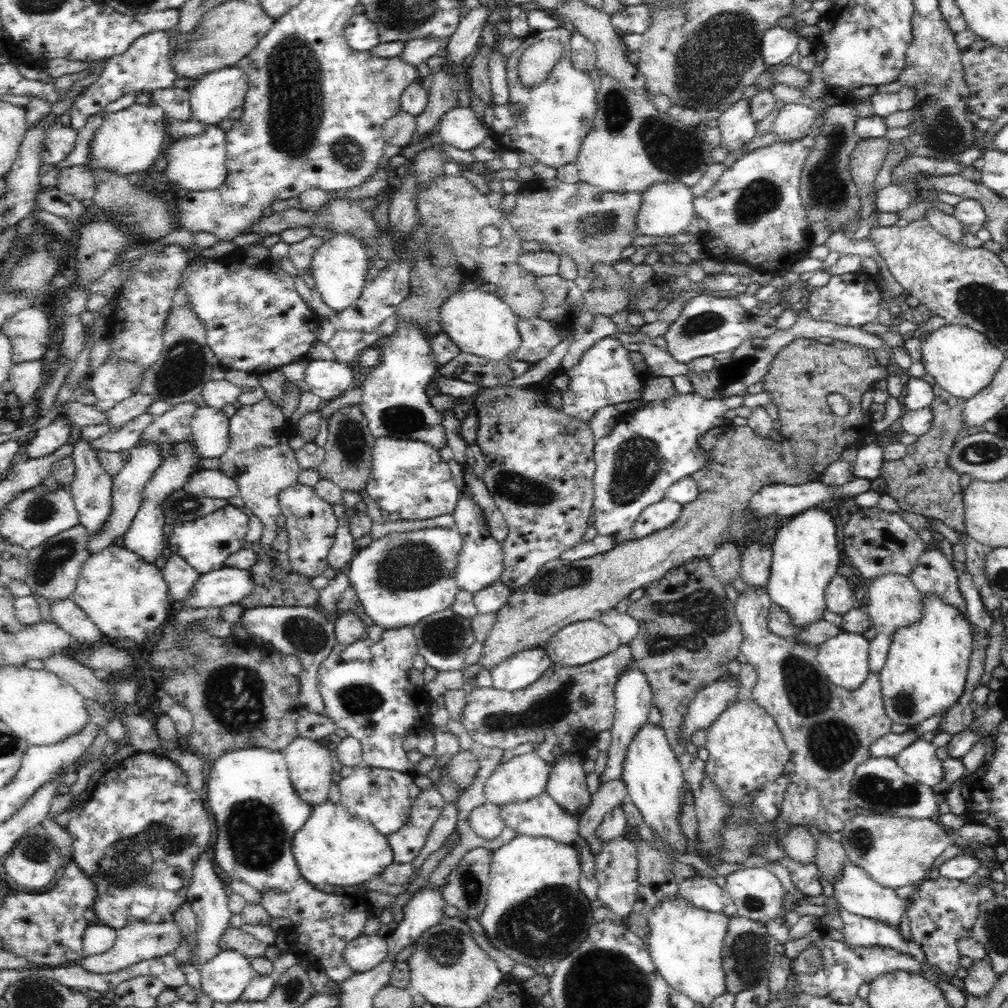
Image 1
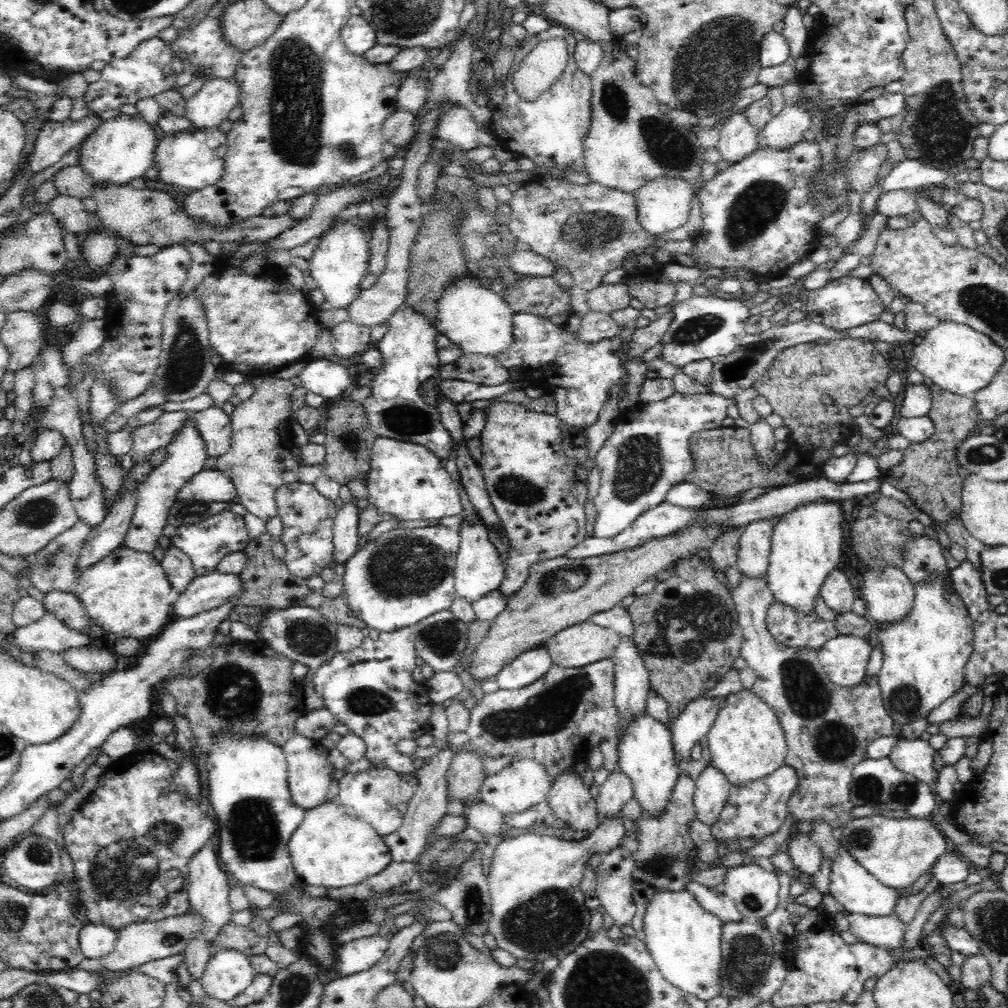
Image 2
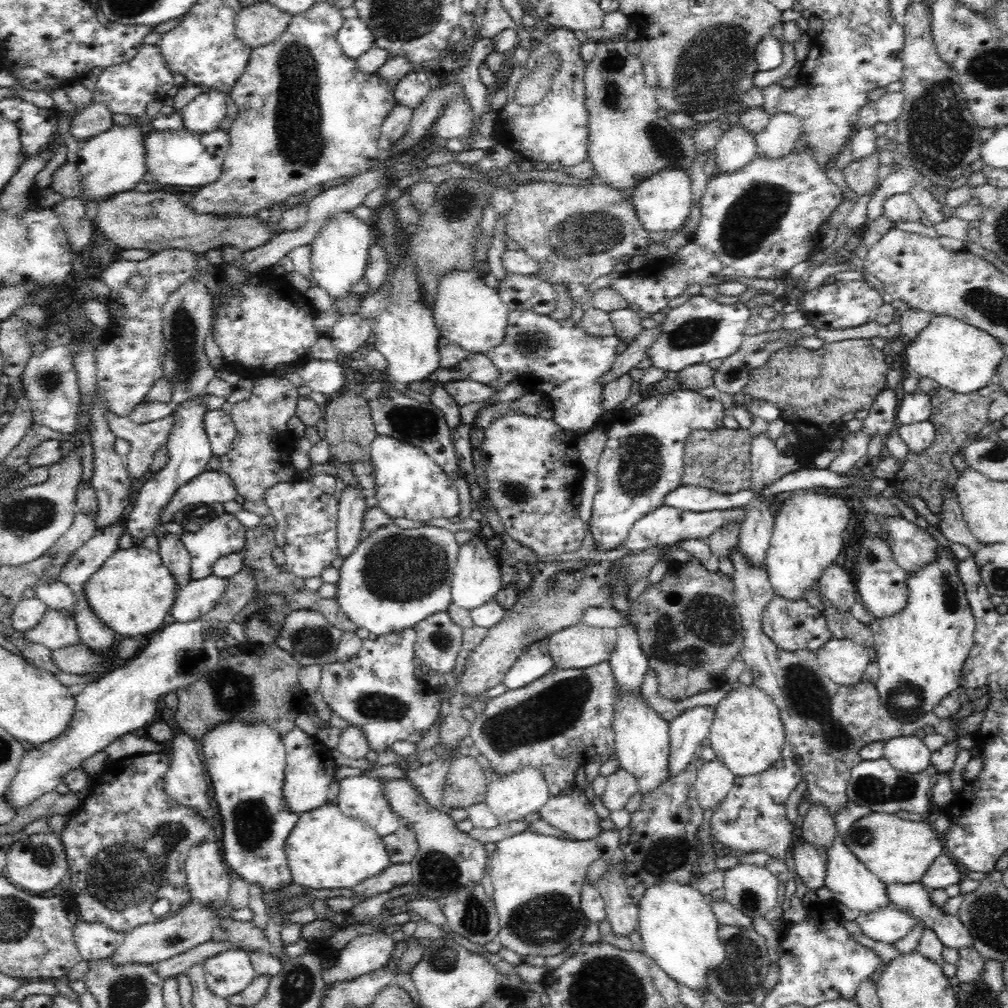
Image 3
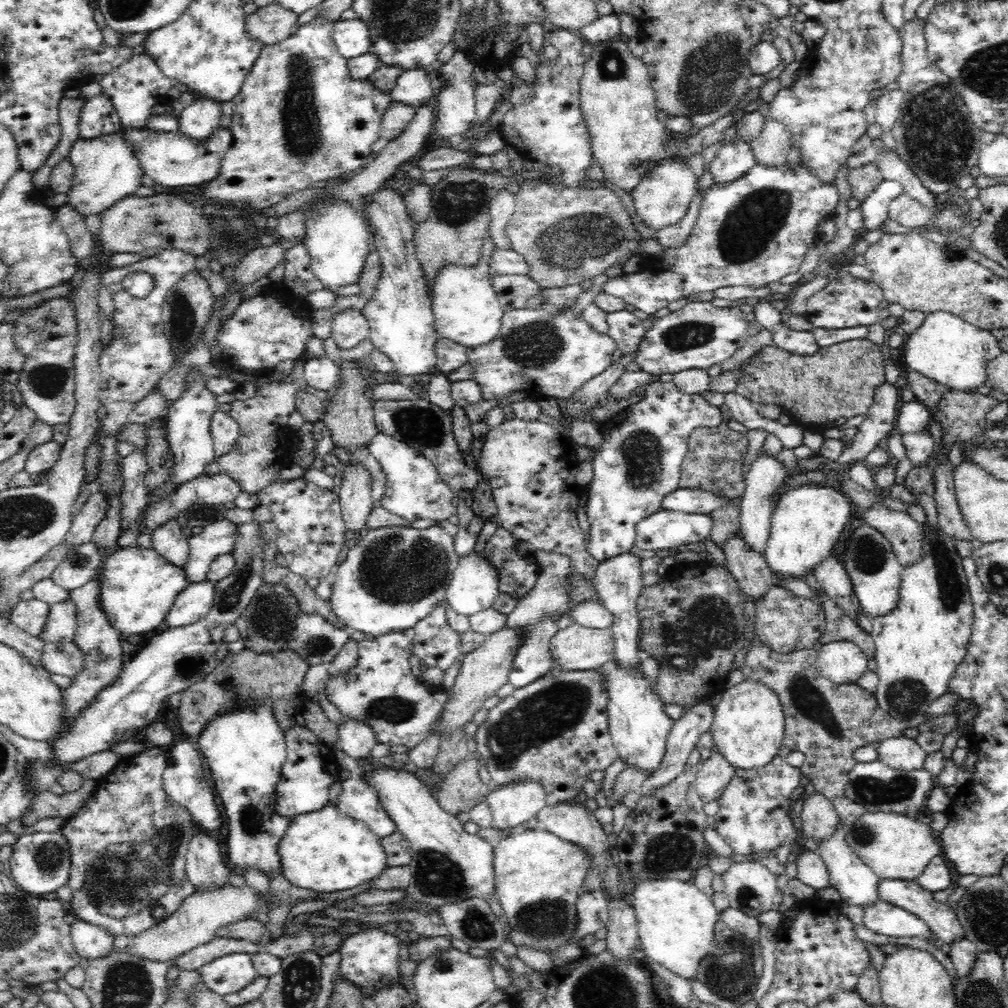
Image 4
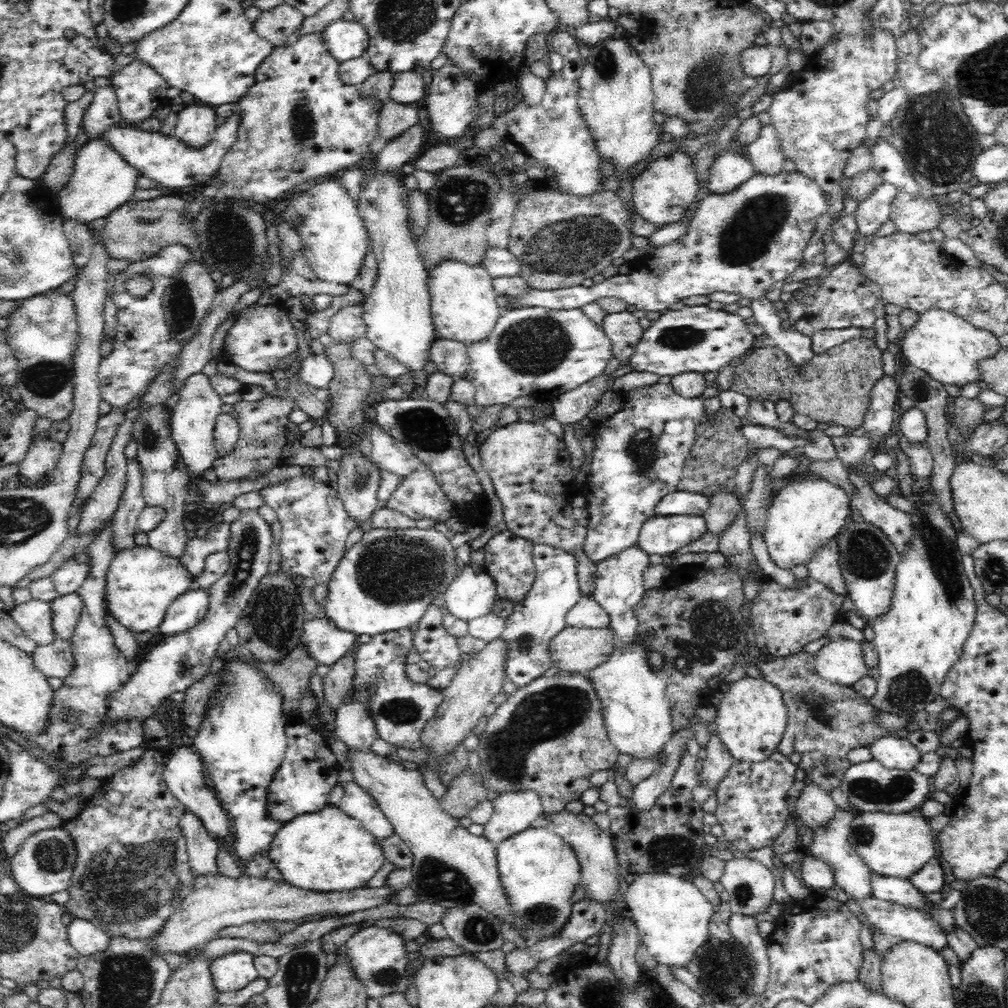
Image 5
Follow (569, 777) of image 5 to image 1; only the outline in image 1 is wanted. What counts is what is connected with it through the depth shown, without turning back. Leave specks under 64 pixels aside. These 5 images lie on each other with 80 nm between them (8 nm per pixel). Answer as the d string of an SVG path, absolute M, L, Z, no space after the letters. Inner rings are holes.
M622 645L616 652L583 666L561 666L553 663L536 682L521 690L504 691L492 688L472 690L467 696L461 723L474 742L488 748L500 748L505 751L525 742L533 742L537 744L534 753L540 755L540 758L546 760L552 768L561 754L576 752L582 757L582 753L576 749L578 739L592 743L600 732L611 730L615 719L616 681L619 680L621 673L629 670L633 660L630 646Z

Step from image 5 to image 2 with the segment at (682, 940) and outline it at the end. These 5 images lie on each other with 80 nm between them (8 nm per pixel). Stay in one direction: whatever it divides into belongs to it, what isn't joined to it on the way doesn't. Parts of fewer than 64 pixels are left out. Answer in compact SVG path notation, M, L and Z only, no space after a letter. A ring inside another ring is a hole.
M685 888L656 890L643 918L646 947L662 976L677 989L700 1000L720 996L722 953L722 922L718 916L700 907L700 902Z

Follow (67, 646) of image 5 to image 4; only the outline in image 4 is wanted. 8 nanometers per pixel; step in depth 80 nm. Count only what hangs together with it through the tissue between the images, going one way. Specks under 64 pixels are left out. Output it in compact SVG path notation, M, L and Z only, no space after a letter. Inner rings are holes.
M74 642L46 643L42 654L44 668L50 674L76 677L84 670L84 654Z

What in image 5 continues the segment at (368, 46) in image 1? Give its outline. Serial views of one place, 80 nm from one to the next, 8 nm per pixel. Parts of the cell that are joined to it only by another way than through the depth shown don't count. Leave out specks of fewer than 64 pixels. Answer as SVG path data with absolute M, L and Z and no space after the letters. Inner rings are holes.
M340 19L329 24L323 33L326 47L337 61L344 62L365 56L370 35L360 22Z

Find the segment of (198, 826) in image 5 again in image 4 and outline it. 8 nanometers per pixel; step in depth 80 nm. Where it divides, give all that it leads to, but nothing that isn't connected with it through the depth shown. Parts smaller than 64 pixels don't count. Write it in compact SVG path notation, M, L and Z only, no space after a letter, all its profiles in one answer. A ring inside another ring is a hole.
M204 829L192 834L192 840L188 844L185 873L195 892L231 884L230 872L226 869L226 859L222 858L220 844L214 835Z

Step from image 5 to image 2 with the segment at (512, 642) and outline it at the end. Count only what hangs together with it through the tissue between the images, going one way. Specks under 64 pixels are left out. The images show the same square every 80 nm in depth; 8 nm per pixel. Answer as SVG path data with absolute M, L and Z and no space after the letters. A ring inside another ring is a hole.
M545 646L533 647L518 658L514 658L508 666L504 666L495 681L499 689L519 690L543 678L552 666L549 650Z

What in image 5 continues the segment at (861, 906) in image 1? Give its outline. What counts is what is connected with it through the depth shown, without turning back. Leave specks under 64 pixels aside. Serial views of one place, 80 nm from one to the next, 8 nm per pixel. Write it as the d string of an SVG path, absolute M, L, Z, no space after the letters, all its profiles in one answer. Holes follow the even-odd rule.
M836 808L834 818L824 826L814 830L813 842L807 848L807 853L823 860L832 871L836 886L845 892L847 899L854 899L856 902L864 898L872 897L872 869L864 864L860 855L852 848L848 842L849 829L851 822L854 820L850 811Z

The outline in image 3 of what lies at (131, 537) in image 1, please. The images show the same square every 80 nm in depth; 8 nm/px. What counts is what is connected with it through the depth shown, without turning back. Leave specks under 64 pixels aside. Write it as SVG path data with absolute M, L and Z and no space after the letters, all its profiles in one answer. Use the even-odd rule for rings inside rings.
M198 394L190 400L178 403L179 407L173 410L174 424L172 431L168 436L166 448L168 449L169 460L166 466L152 475L152 479L146 480L139 489L134 508L128 515L126 530L130 533L133 540L133 546L142 546L142 540L151 534L157 534L161 530L160 514L164 512L166 504L174 493L190 482L195 476L202 474L207 470L209 460L212 458L212 449L210 440L206 435L206 428L203 423L203 416L206 407L201 404L205 394Z

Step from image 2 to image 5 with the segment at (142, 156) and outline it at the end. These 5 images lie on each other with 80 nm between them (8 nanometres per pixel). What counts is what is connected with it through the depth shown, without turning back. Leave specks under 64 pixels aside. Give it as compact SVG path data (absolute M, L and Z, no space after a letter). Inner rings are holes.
M100 137L89 139L80 146L76 150L74 165L68 185L62 191L55 193L62 219L88 225L94 220L106 218L108 214L112 214L133 199L137 190L136 183L141 175L104 139Z

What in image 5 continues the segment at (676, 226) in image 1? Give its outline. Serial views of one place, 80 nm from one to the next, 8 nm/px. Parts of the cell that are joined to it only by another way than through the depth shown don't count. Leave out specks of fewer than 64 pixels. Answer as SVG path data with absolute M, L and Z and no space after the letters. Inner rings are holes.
M680 150L670 156L658 158L648 164L637 178L633 179L631 193L636 213L656 228L681 220L690 206L695 205L695 197L699 190L696 170L693 168L693 158L690 154Z

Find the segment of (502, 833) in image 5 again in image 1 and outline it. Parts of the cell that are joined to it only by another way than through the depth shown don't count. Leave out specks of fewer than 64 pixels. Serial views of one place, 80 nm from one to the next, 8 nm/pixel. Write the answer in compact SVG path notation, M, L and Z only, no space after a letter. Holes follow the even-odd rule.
M534 751L498 765L485 783L485 798L498 805L526 802L546 791L551 767Z

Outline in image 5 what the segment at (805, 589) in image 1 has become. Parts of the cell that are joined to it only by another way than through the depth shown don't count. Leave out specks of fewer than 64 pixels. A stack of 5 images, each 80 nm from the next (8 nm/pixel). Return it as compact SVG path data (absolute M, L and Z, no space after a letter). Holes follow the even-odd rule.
M794 474L782 481L766 510L768 520L764 537L772 562L786 570L798 564L807 565L814 554L850 521L851 509L849 494L824 478Z

